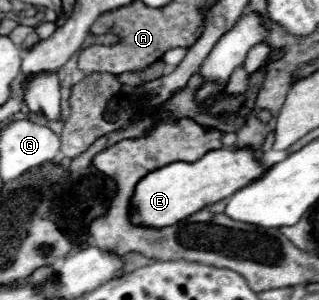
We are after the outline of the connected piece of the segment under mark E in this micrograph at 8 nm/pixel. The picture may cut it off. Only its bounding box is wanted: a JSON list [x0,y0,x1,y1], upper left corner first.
[132,147,268,227]

